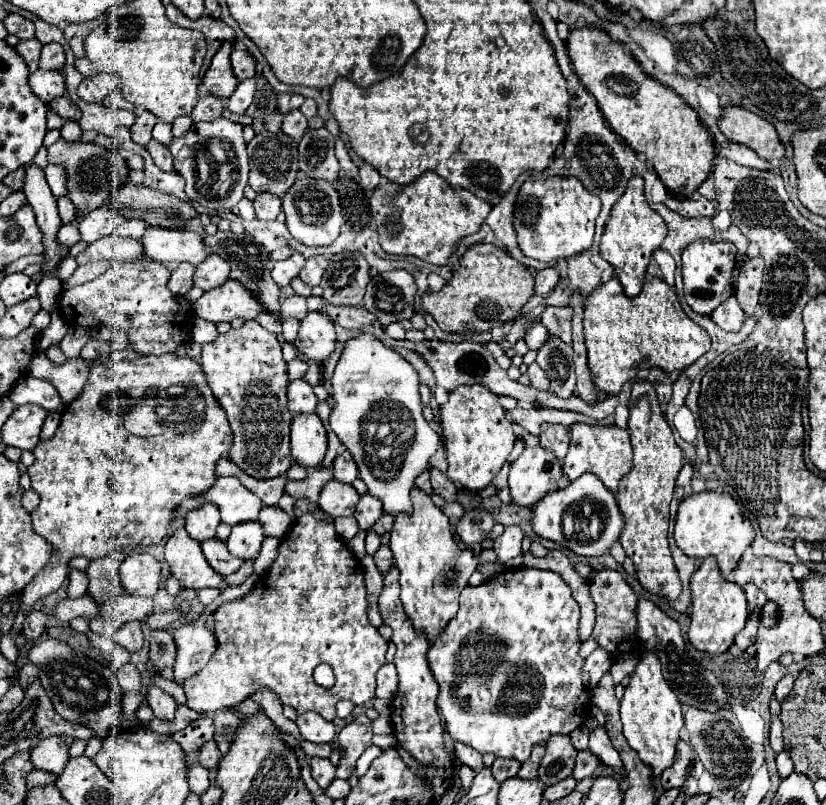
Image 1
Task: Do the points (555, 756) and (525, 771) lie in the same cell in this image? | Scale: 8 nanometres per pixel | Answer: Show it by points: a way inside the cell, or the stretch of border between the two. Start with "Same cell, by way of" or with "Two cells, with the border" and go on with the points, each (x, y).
Two cells, with the border (538, 777), (539, 769), (542, 763), (542, 758), (545, 754), (545, 745)

